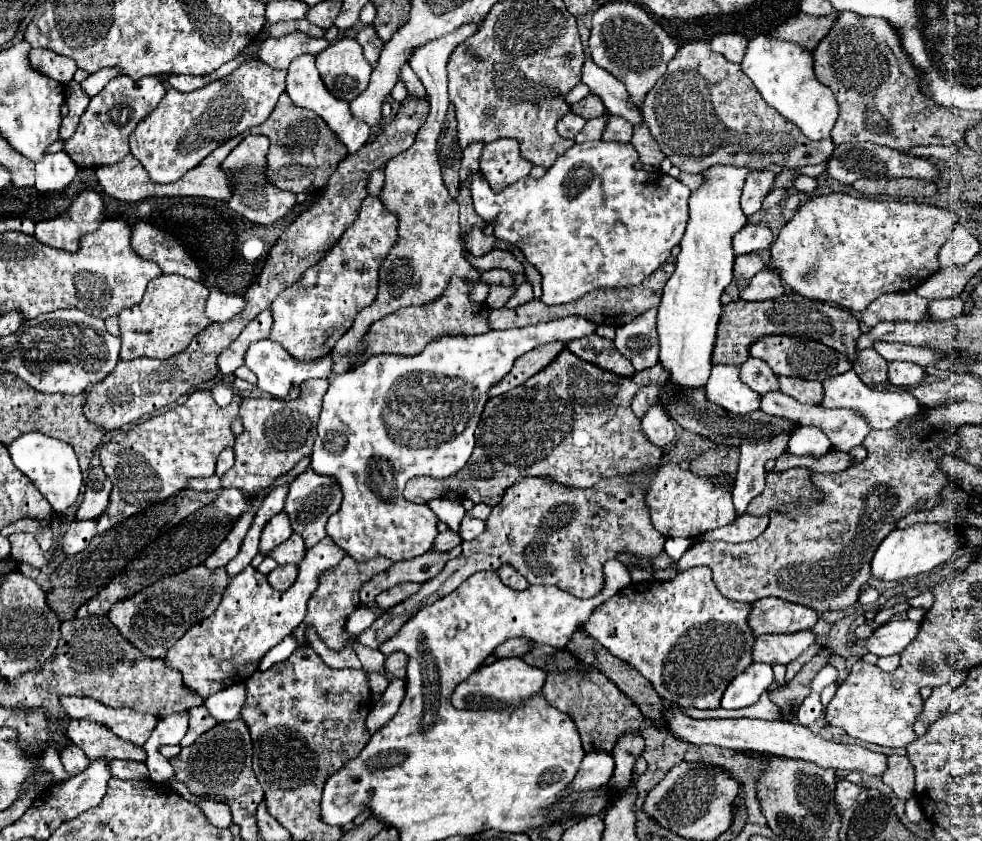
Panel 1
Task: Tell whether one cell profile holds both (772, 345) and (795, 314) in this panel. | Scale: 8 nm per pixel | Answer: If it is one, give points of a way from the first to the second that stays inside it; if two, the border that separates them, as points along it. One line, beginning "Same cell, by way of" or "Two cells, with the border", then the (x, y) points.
Two cells, with the border (749, 357), (749, 347), (750, 344), (754, 343), (754, 340), (767, 335), (787, 334), (817, 340), (852, 360)

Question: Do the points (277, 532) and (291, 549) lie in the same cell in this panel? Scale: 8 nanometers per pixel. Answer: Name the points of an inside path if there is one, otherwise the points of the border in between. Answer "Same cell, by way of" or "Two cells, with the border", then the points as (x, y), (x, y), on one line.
Two cells, with the border (267, 556), (270, 550), (273, 550), (276, 546), (279, 546), (282, 542), (285, 542), (288, 538), (290, 538), (293, 532)

